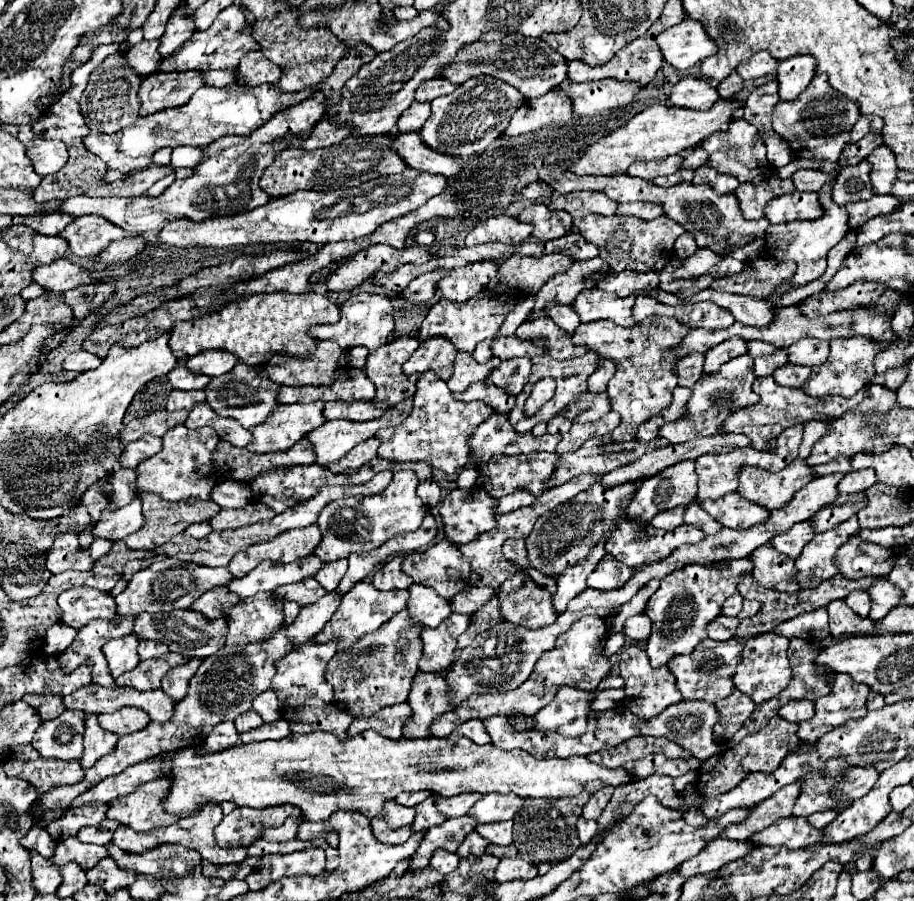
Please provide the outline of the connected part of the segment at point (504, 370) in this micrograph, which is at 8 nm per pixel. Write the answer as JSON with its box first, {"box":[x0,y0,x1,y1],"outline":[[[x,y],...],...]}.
{"box":[486,357,530,395],"outline":[[[520,357],[520,359],[502,361],[492,371],[492,375],[488,375],[486,383],[492,383],[508,391],[508,395],[518,395],[524,389],[524,385],[528,383],[528,377],[530,377],[530,359]]]}

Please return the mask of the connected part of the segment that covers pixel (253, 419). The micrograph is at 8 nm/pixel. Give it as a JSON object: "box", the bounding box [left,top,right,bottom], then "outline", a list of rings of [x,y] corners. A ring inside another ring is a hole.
{"box":[206,363,280,429],"outline":[[[238,363],[228,375],[220,375],[212,379],[206,387],[206,403],[222,417],[236,419],[242,423],[242,427],[250,429],[258,423],[264,423],[266,417],[278,407],[276,395],[278,395],[280,385],[272,383],[266,375],[264,365],[244,365]]]}

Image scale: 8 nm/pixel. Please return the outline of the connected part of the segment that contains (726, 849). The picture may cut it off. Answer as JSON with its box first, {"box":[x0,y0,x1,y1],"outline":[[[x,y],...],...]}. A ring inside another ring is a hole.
{"box":[680,839,756,879],"outline":[[[714,839],[712,843],[706,845],[704,851],[700,851],[696,857],[680,865],[680,875],[688,879],[692,875],[704,875],[704,873],[718,871],[720,867],[748,855],[752,847],[756,847],[756,843],[736,841],[736,839]]]}

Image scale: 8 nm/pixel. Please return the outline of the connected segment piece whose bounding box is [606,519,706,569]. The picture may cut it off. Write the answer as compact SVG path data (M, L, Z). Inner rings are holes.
M626 519L614 533L612 537L606 541L606 553L612 555L614 559L618 559L620 563L628 565L630 569L638 569L646 563L652 563L656 559L662 559L662 557L668 557L674 549L686 545L686 543L698 543L702 541L706 535L698 529L698 527L692 527L692 525L680 525L676 527L674 531L660 531L652 525L646 525L646 523L632 523L630 519Z

